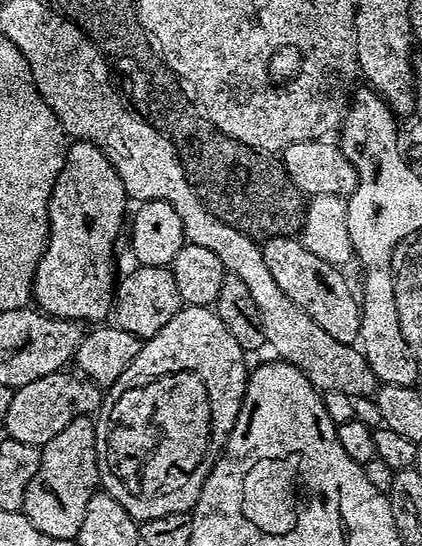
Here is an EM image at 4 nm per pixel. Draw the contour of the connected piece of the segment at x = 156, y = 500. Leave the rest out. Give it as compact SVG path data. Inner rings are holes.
M182 306L179 313L175 313L175 317L171 317L171 321L167 321L167 325L163 325L163 329L159 329L157 335L151 336L150 339L144 340L141 344L141 351L135 357L135 361L131 361L131 365L127 365L127 370L124 371L123 377L119 377L119 381L115 381L104 392L101 400L101 406L95 415L95 449L97 450L97 464L99 465L99 477L101 478L100 486L103 488L104 494L110 495L115 501L119 501L119 505L123 505L123 509L127 509L127 513L131 513L131 517L138 521L144 521L151 517L164 517L167 513L189 513L192 512L193 506L197 504L199 493L203 489L206 477L211 473L211 469L217 463L217 459L221 455L221 450L225 448L225 442L229 439L231 429L235 425L235 421L241 412L241 406L245 400L245 384L249 382L251 374L250 368L245 368L245 359L247 359L247 352L239 345L239 341L235 341L235 337L231 337L231 333L227 329L227 325L223 325L223 321L219 321L216 310L212 306L208 307L187 307ZM181 367L195 367L203 373L205 377L205 385L209 387L209 395L211 395L211 411L201 405L195 411L181 411L181 409L173 409L173 407L183 407L181 403L177 405L177 401L173 403L163 399L163 401L151 401L145 399L145 395L139 395L139 391L143 391L145 377L155 377L159 373L165 371L177 371Z

